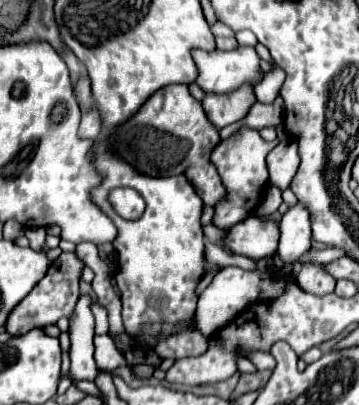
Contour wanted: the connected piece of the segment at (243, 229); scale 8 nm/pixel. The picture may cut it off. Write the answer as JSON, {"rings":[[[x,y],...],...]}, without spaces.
{"rings":[[[248,216],[244,222],[238,222],[228,230],[224,238],[224,248],[228,248],[234,254],[258,260],[276,252],[278,238],[280,230],[276,222]]]}

